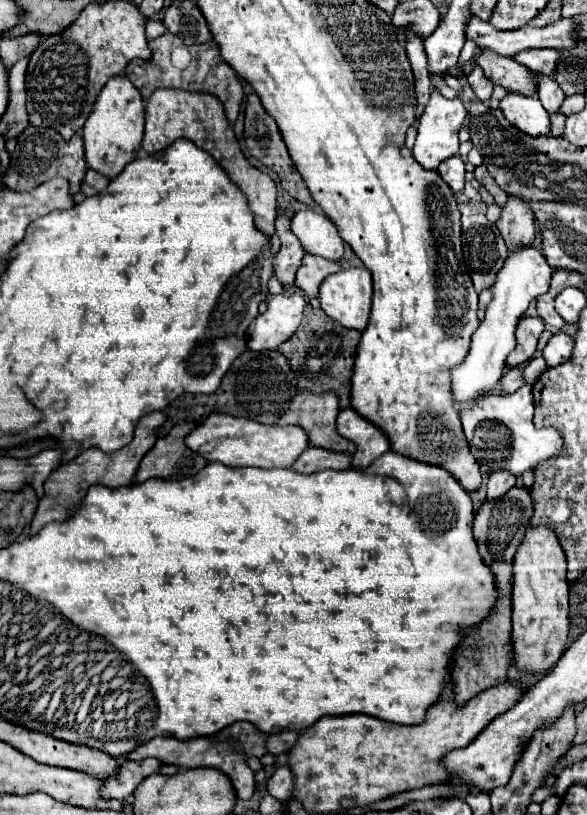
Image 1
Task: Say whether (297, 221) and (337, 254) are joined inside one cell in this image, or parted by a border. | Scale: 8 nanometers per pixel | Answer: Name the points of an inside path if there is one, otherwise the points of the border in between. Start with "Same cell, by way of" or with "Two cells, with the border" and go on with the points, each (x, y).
Same cell, by way of (339, 250)

